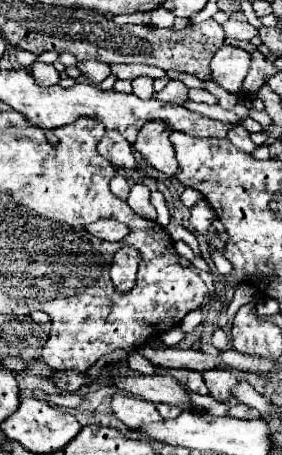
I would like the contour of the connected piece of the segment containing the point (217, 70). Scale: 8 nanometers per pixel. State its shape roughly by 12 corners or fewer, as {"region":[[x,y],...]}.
{"region":[[222,45],[212,59],[212,79],[238,93],[252,55]]}

